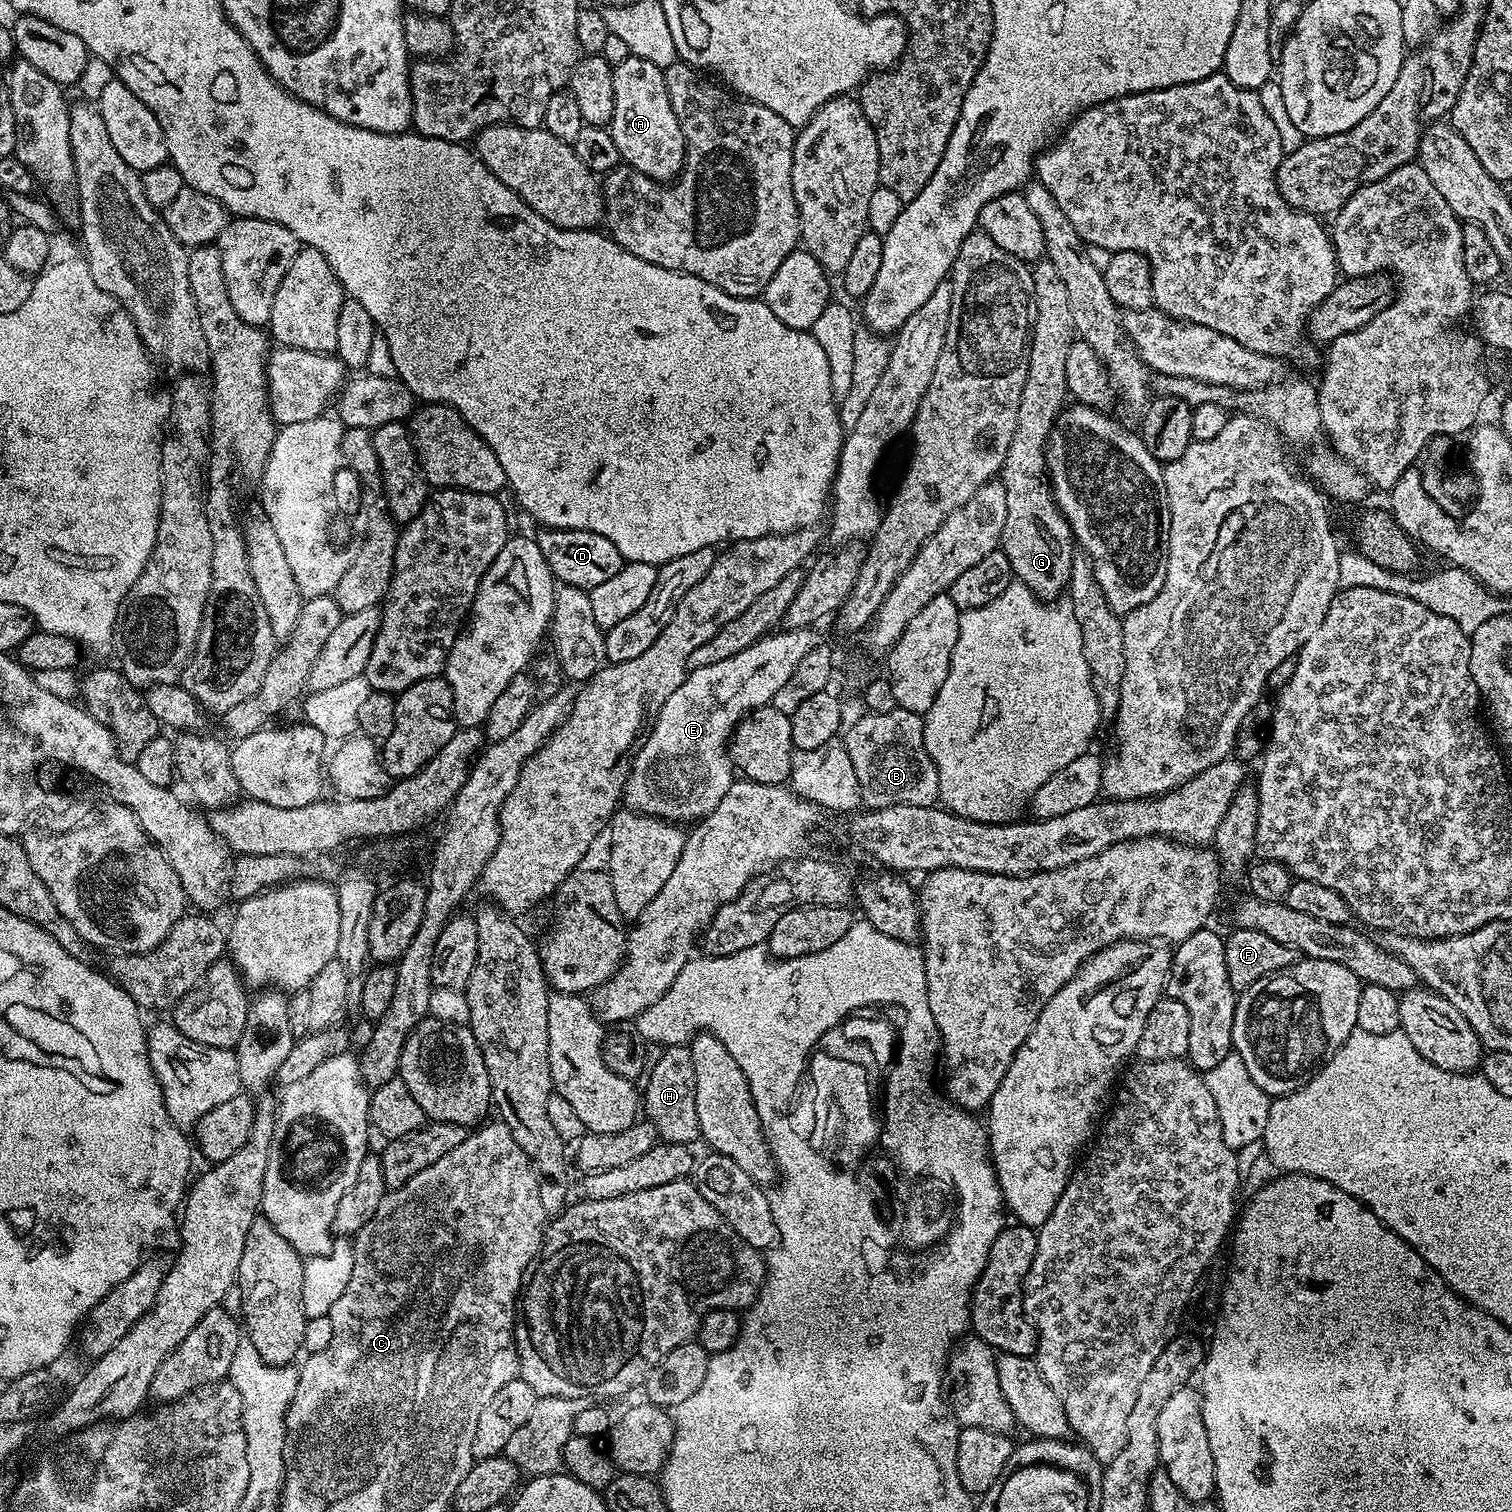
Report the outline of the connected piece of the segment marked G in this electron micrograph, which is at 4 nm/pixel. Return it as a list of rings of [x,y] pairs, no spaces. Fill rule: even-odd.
[[[1041,258],[1031,265],[1031,270],[1034,311],[1026,386],[1022,386],[1022,402],[1018,402],[1014,438],[1010,438],[1010,450],[1006,450],[1004,464],[998,473],[1006,490],[1006,526],[1002,526],[1000,548],[1010,562],[1013,577],[1026,585],[1039,600],[1048,602],[1067,589],[1074,555],[1072,528],[1056,505],[1048,482],[1044,451],[1048,435],[1066,404],[1066,354],[1070,354],[1070,346],[1077,334],[1066,282],[1062,282],[1058,269],[1048,259]]]

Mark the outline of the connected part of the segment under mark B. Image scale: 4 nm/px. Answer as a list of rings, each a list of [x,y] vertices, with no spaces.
[[[896,707],[890,714],[868,712],[863,714],[852,725],[847,725],[842,736],[846,754],[850,754],[850,762],[854,766],[854,774],[858,774],[860,798],[865,809],[885,808],[886,806],[926,806],[933,807],[939,801],[938,770],[926,750],[924,741],[924,718],[919,712],[911,712]]]

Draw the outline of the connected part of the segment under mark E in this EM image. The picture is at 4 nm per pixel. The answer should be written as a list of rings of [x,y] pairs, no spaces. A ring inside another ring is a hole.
[[[815,627],[776,630],[730,658],[693,667],[682,686],[666,698],[666,706],[635,749],[623,803],[631,811],[673,822],[699,822],[710,815],[726,798],[734,779],[728,754],[732,729],[755,708],[771,705],[774,694],[794,674],[798,662],[821,644],[822,636],[816,631]]]

